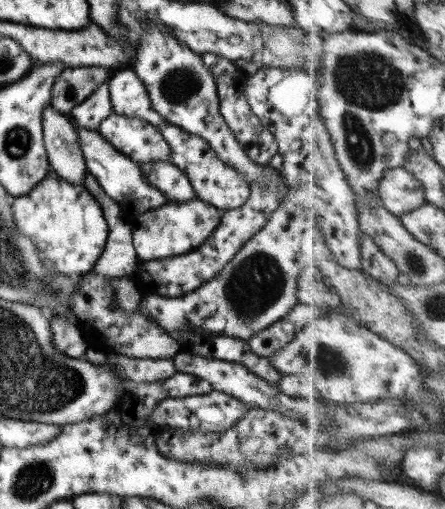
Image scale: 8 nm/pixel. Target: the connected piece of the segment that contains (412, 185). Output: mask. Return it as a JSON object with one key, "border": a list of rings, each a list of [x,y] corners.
{"border":[[[404,166],[388,170],[378,191],[387,209],[400,217],[428,204],[426,186]]]}

